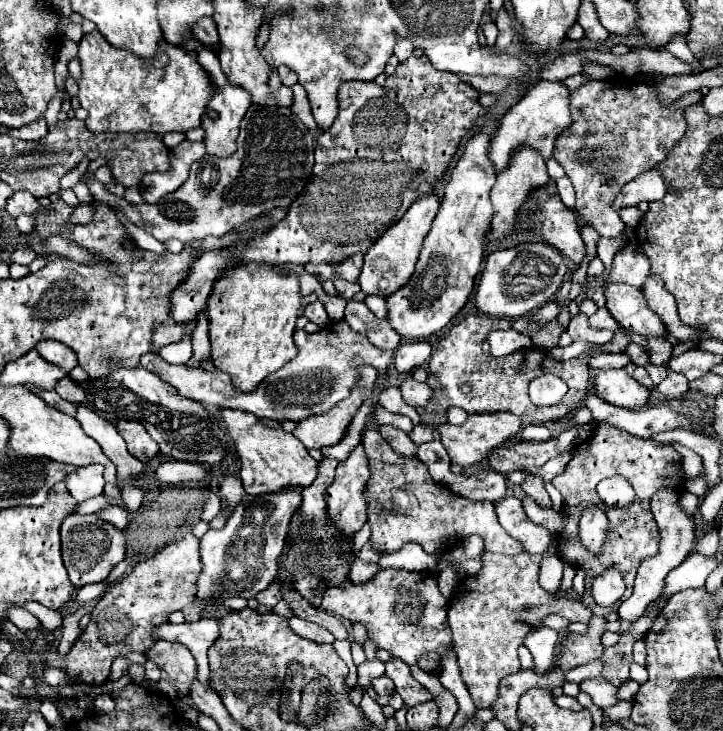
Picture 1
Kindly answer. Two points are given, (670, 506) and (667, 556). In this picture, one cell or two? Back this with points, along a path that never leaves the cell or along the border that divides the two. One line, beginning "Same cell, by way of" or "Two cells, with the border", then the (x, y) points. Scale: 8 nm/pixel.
Same cell, by way of (672, 531)

